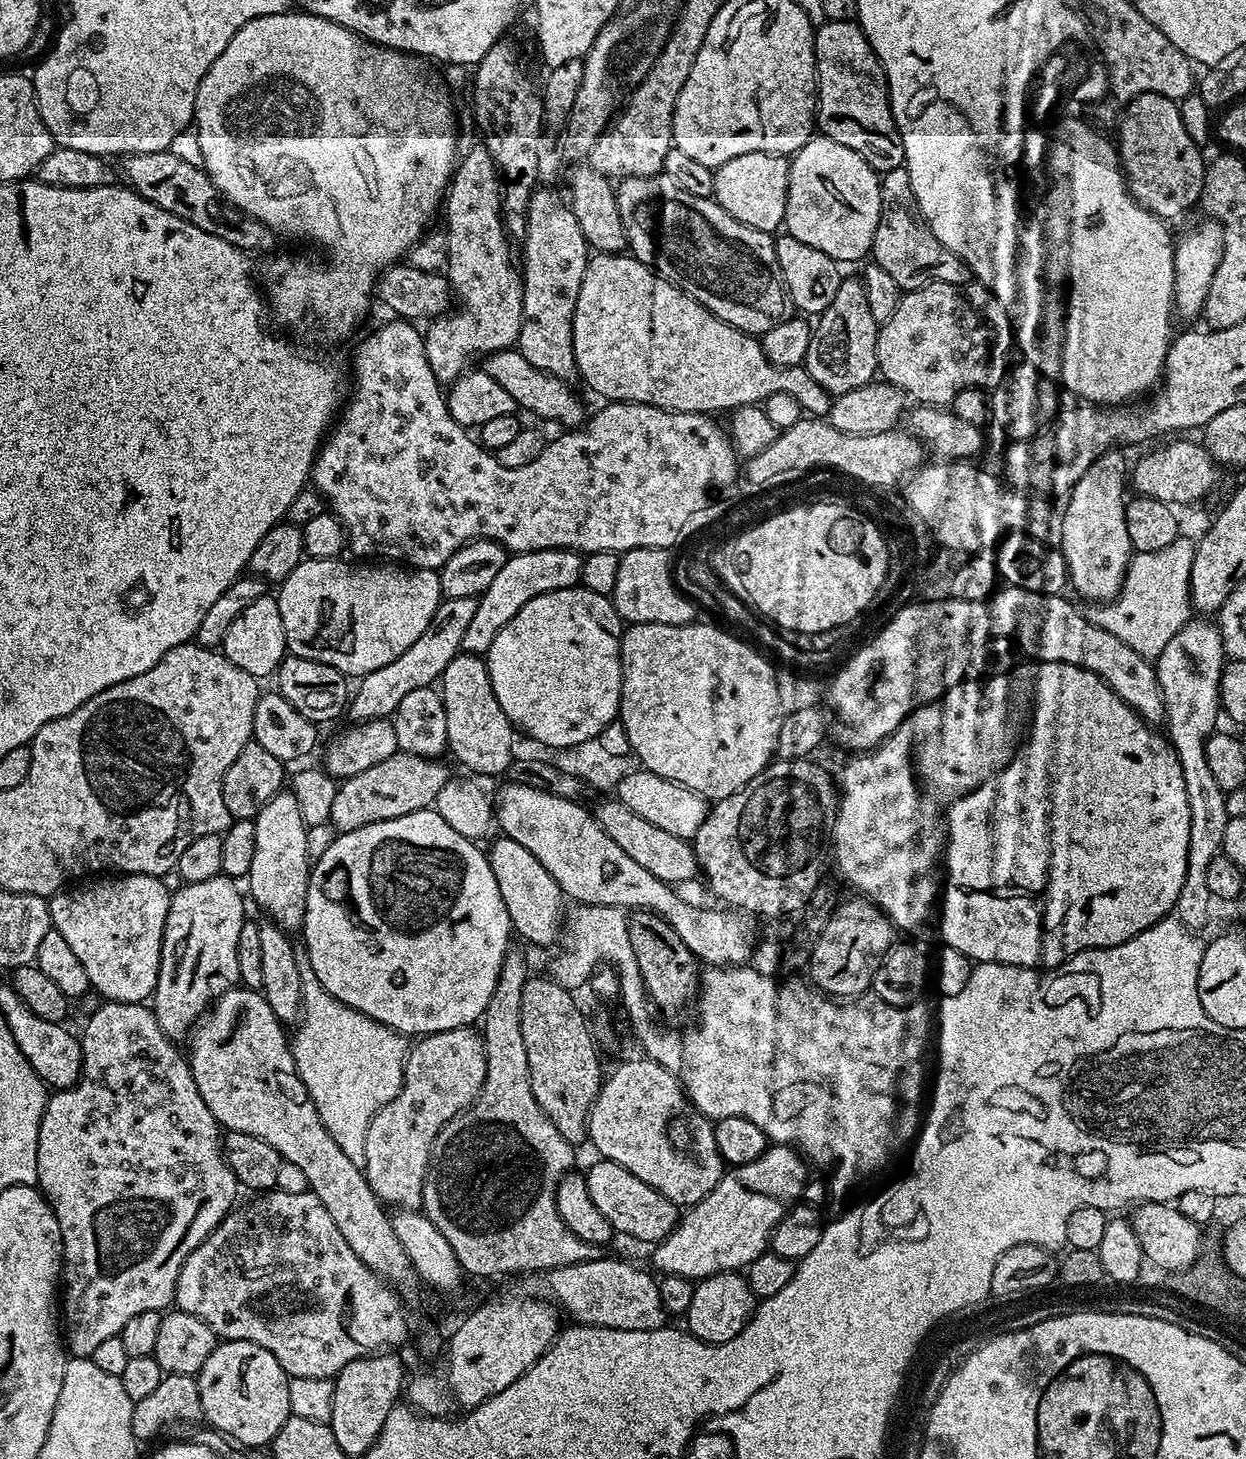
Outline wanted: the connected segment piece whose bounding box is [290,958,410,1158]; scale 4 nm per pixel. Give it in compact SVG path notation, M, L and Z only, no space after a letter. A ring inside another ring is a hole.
M306 958L299 961L299 966L303 988L302 1023L296 1028L301 1027L297 1030L296 1037L293 1035L290 1040L296 1073L302 1078L330 1138L334 1138L334 1142L342 1146L347 1156L360 1158L366 1150L366 1130L374 1114L378 1114L378 1110L382 1110L386 1102L394 1099L404 1084L404 1064L408 1061L410 1044L401 1032L387 1028L385 1024L366 1014L355 1012L329 994L318 982Z

